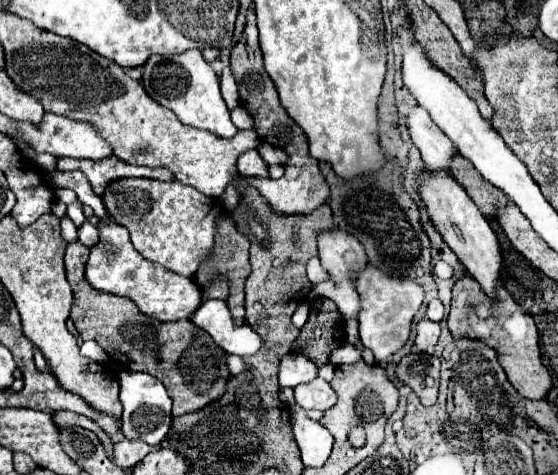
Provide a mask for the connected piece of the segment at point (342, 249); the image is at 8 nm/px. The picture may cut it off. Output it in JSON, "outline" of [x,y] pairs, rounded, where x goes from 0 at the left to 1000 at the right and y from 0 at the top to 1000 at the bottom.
{"outline":[[[581,482],[581,486],[570,491],[570,541],[573,541],[577,562],[588,571],[588,587],[559,600],[559,621],[599,634],[606,642],[609,659],[616,663],[616,672],[642,667],[645,629],[642,629],[642,617],[631,600],[627,575],[652,566],[652,558],[659,554],[652,520],[645,516],[645,507],[638,507],[638,499],[631,499],[627,491],[620,491],[613,482]]]}

